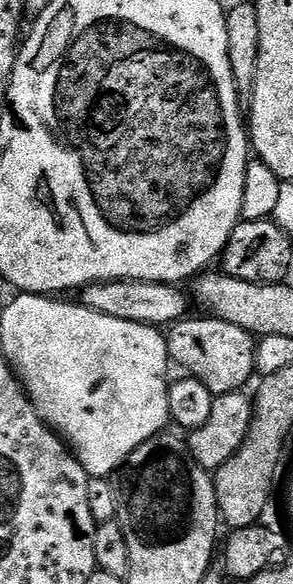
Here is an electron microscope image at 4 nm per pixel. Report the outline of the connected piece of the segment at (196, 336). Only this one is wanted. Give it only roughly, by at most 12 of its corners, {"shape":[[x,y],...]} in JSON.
{"shape":[[220,317],[166,330],[167,351],[213,394],[255,372],[256,338]]}

